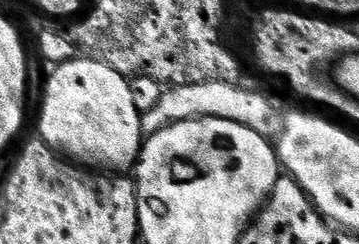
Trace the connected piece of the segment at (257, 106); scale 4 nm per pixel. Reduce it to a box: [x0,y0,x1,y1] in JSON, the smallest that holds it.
[140,84,274,136]

